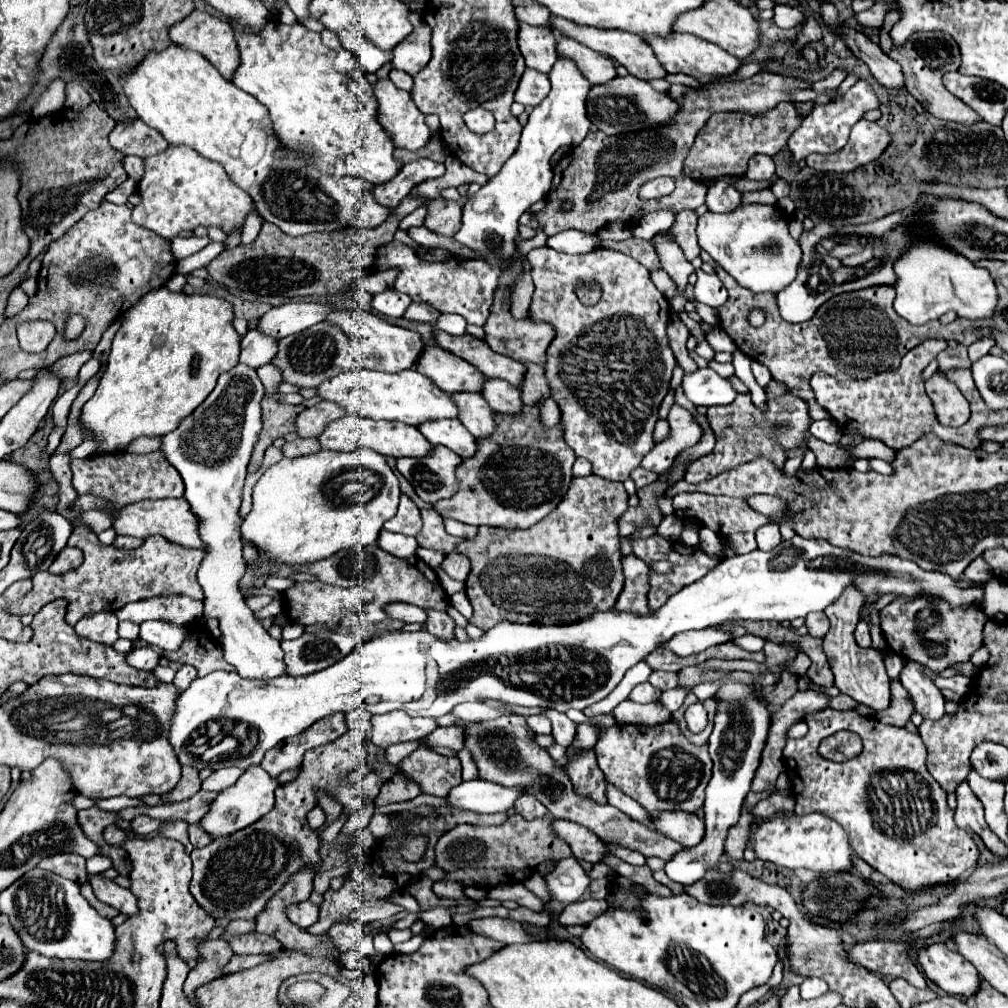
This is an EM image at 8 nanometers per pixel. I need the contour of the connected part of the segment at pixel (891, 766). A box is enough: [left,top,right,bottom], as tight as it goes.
[783,709,979,889]

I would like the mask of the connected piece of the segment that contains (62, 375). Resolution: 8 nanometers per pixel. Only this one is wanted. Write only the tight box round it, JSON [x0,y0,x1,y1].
[51,351,91,381]

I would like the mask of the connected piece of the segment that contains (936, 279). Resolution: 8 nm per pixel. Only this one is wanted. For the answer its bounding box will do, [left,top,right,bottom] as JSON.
[893,223,999,325]

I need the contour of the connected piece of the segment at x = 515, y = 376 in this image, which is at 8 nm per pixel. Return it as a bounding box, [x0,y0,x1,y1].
[433,327,525,387]

